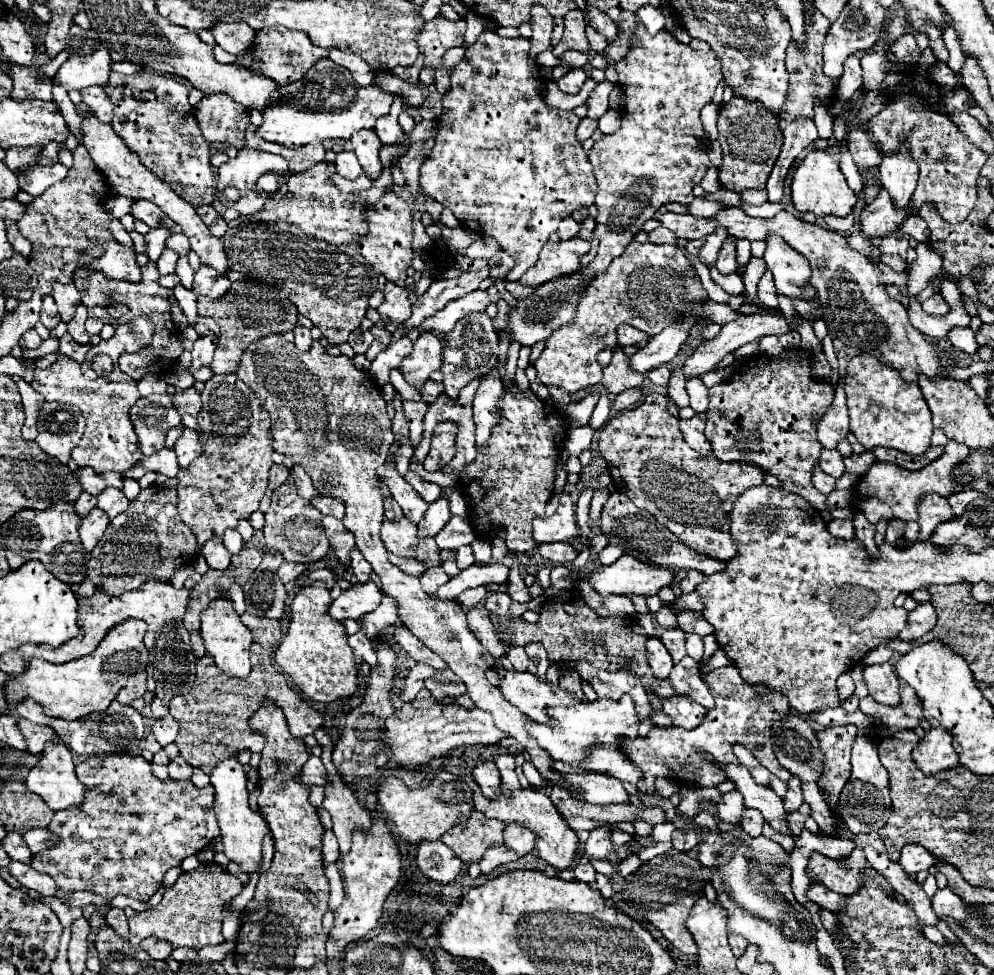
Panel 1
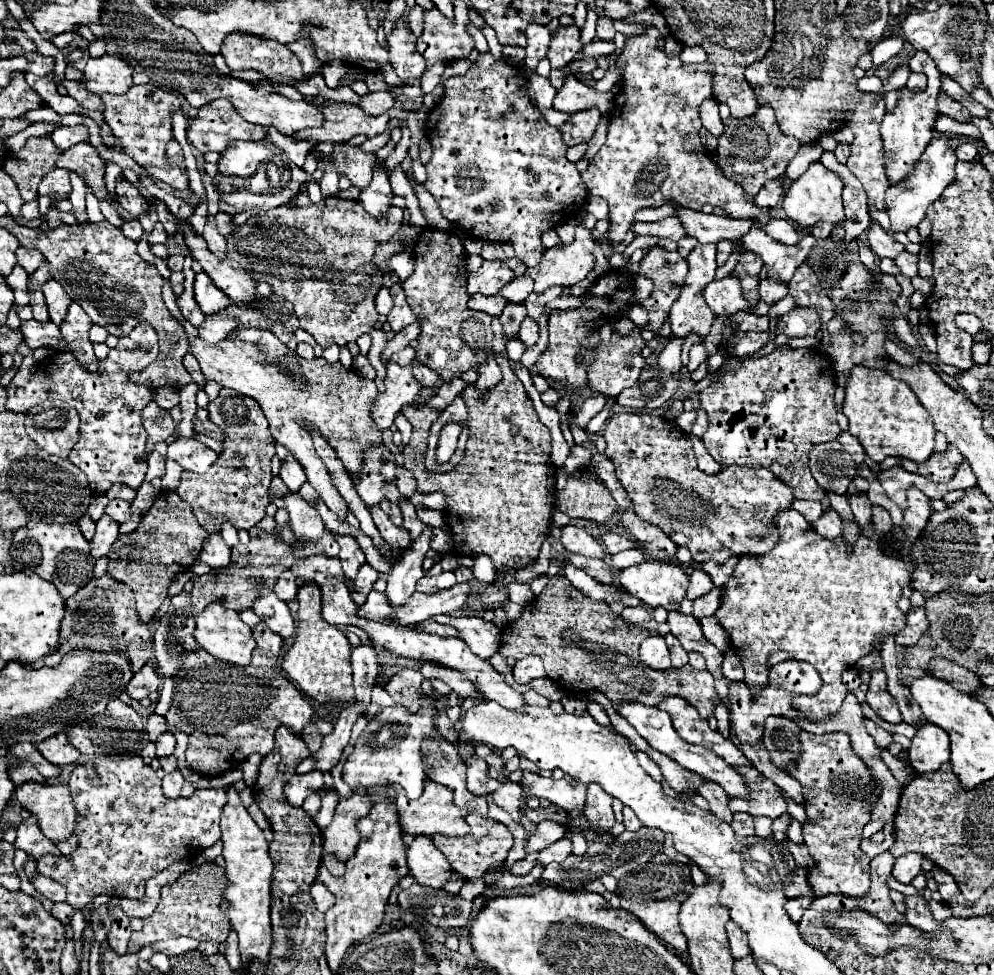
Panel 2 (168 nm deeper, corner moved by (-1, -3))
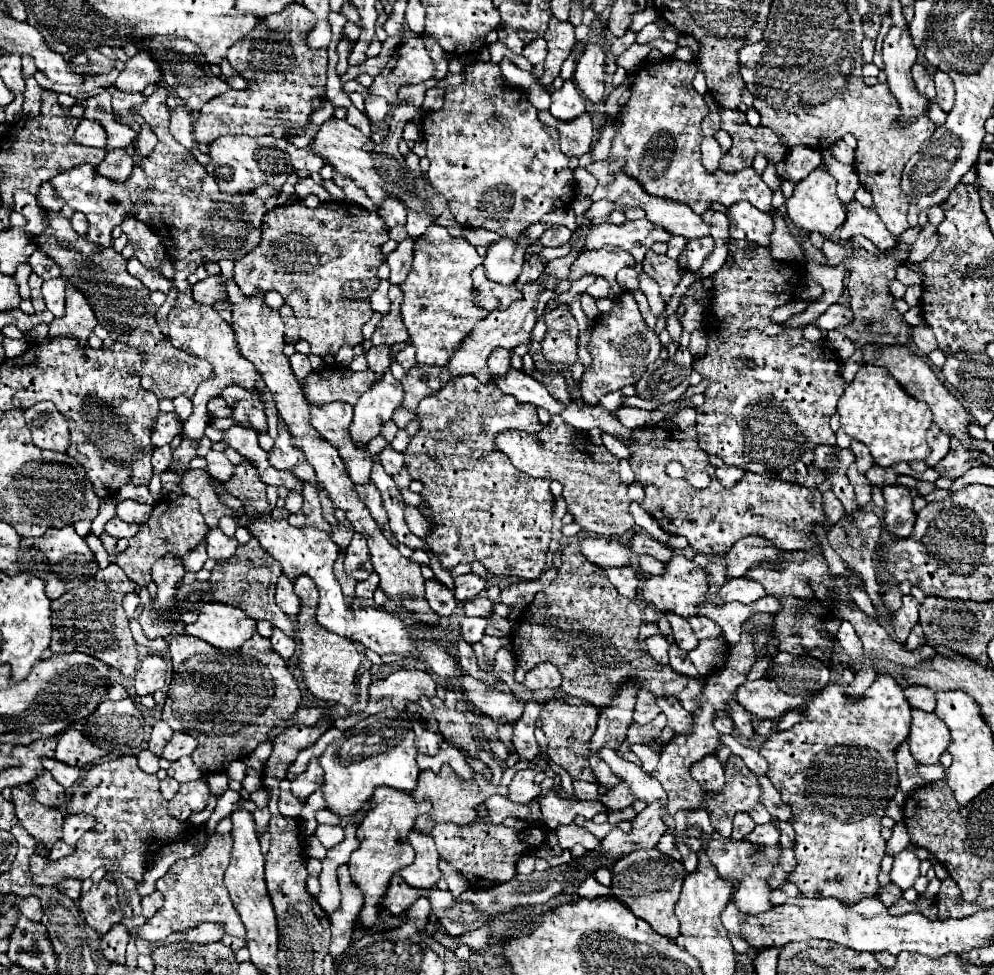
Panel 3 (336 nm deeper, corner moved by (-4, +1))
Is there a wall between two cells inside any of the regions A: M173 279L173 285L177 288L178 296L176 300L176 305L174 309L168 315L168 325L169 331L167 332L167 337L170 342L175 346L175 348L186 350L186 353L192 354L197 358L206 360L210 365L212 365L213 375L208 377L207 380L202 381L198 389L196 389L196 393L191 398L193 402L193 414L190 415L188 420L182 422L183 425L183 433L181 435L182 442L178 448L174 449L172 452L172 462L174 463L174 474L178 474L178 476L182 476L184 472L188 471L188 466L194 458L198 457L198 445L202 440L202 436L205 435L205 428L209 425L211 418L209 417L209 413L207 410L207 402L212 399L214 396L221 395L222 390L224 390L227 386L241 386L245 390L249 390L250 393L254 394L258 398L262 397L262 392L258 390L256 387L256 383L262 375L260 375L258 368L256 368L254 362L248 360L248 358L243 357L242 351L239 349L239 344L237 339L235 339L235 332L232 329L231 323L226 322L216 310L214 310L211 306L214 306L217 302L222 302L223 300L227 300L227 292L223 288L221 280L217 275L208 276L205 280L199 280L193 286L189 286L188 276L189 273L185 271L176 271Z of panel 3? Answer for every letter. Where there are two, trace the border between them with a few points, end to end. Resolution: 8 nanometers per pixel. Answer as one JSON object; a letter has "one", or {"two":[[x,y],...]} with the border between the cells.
{"A":{"two":[[191,286],[191,296],[198,303],[210,306]]}}

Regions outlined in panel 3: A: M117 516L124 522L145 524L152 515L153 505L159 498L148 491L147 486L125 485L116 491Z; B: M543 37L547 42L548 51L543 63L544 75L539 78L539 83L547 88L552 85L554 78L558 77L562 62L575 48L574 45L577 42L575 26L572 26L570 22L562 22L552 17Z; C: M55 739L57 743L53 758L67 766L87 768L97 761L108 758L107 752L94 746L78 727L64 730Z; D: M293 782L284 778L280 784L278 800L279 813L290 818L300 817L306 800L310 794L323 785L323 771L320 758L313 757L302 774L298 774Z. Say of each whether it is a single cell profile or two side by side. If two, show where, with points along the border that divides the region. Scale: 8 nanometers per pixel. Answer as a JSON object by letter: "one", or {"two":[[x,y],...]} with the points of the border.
{"A":{"two":[[118,503],[124,499],[131,498],[153,504]]},"B":"one","C":"one","D":{"two":[[291,782],[290,790],[301,800],[305,800]]}}

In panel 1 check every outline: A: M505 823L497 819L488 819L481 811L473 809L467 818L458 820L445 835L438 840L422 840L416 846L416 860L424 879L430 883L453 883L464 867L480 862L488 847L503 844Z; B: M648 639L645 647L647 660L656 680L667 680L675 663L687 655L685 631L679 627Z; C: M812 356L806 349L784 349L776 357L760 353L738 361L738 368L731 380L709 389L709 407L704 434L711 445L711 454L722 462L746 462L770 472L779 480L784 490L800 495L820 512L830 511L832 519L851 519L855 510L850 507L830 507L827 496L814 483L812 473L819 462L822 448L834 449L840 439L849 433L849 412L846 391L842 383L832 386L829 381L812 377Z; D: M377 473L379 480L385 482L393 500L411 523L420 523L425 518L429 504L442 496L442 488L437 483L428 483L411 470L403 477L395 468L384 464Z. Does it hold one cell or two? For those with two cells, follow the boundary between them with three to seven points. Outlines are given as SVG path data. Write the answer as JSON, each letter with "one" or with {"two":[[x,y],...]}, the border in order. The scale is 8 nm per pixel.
{"A":{"two":[[440,839],[462,861],[464,866]]},"B":{"two":[[659,638],[667,651],[674,664]]},"C":{"two":[[835,386],[832,400],[818,419],[816,425],[816,438],[822,447]]},"D":{"two":[[404,477],[416,491],[428,504]]}}

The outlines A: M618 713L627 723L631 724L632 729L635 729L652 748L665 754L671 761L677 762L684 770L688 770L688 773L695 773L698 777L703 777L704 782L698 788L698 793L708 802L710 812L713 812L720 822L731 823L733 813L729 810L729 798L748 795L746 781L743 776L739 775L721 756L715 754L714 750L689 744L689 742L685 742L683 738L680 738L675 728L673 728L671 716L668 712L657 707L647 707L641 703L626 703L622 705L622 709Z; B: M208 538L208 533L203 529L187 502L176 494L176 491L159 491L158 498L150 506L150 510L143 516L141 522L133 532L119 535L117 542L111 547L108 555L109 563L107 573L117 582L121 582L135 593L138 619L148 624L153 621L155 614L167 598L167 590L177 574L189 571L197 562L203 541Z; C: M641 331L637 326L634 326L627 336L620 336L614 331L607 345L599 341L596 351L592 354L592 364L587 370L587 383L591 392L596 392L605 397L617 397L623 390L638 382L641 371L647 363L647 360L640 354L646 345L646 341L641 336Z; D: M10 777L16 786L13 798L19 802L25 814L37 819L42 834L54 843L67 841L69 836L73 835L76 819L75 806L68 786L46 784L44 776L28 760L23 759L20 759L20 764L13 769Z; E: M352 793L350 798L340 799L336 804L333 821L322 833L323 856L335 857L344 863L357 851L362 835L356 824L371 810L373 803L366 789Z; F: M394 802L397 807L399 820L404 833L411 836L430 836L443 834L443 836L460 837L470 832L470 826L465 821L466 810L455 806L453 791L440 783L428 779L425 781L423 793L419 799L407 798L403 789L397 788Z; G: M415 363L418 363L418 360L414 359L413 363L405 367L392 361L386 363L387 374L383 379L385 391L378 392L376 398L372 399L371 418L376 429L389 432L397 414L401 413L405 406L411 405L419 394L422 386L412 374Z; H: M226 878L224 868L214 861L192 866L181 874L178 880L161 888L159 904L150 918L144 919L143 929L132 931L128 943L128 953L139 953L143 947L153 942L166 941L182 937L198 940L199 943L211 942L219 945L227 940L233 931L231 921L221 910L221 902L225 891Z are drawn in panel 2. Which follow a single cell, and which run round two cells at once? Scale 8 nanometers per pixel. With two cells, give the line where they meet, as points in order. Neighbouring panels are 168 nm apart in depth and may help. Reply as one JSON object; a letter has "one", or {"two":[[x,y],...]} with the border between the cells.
{"A":{"two":[[704,781],[710,780],[717,783],[730,796]]},"B":"one","C":"one","D":{"two":[[46,784],[27,781],[16,786]]},"E":"one","F":"one","G":"one","H":"one"}

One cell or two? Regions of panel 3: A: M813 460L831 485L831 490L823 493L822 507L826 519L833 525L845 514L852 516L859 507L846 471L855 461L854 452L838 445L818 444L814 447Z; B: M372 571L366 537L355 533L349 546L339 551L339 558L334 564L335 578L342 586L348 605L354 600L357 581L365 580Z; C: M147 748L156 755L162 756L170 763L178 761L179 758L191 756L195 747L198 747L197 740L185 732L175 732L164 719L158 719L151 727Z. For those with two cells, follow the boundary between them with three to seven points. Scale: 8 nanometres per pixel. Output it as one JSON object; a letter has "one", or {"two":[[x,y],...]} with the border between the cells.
{"A":{"two":[[831,490],[840,502],[846,513]]},"B":{"two":[[345,549],[342,568],[348,575],[357,580]]},"C":{"two":[[174,731],[161,749],[161,755]]}}

